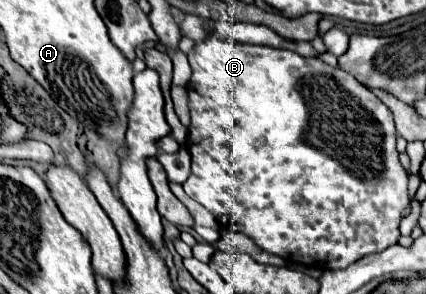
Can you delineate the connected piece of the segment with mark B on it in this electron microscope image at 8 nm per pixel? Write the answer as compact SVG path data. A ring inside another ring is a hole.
M209 32L205 40L195 42L193 50L189 52L189 64L193 70L191 74L193 84L187 82L189 114L191 114L187 148L191 154L191 176L185 180L183 190L187 192L189 198L205 206L215 216L215 220L223 230L229 228L233 232L243 232L249 238L253 238L253 242L259 248L275 256L281 256L287 262L317 266L321 270L347 268L355 260L361 260L363 256L375 252L383 252L383 248L397 242L401 212L409 204L409 194L407 194L409 172L405 172L399 162L399 154L395 148L397 132L391 120L391 112L379 98L373 96L373 92L369 92L363 84L359 84L349 72L341 68L331 68L319 58L303 58L297 52L283 50L283 48L239 44L233 40L223 40L213 32Z

